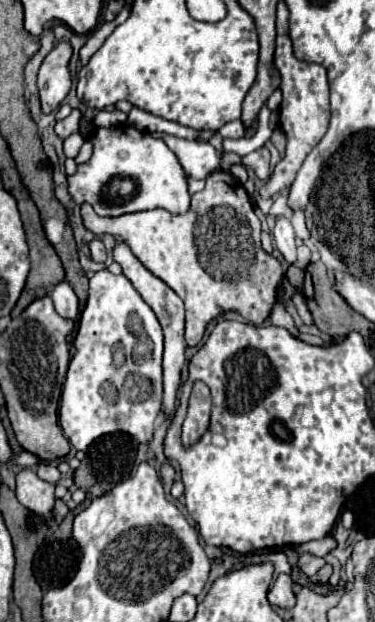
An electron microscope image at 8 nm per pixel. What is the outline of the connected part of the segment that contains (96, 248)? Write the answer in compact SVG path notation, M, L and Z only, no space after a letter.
M95 238L93 242L91 242L91 258L95 260L95 262L105 262L105 258L107 258L107 252L105 252L105 246L103 246L103 242L101 242L101 238Z

